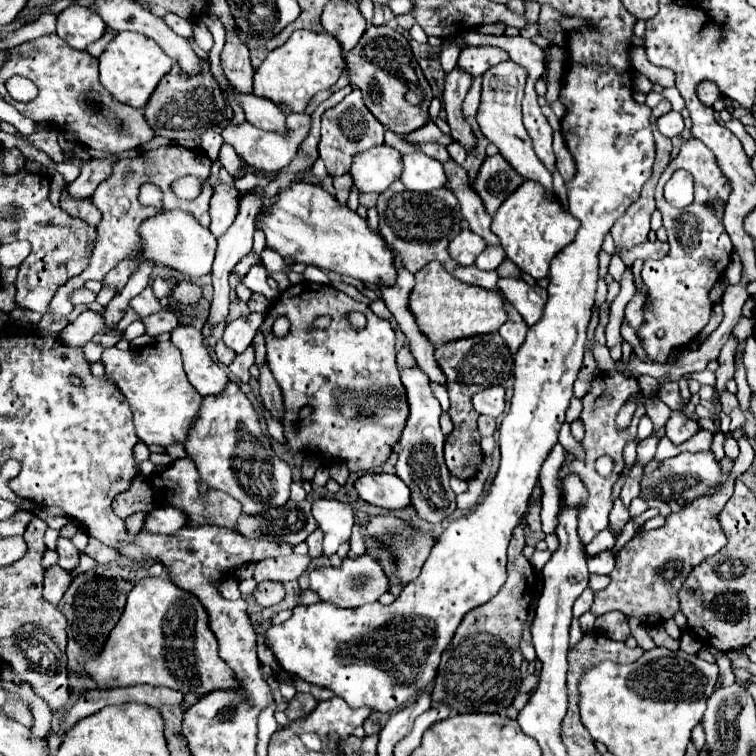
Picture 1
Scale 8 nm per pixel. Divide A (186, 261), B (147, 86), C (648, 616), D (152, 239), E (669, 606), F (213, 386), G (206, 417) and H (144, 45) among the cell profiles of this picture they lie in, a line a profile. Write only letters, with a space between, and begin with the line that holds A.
A D
B H
C E
F
G

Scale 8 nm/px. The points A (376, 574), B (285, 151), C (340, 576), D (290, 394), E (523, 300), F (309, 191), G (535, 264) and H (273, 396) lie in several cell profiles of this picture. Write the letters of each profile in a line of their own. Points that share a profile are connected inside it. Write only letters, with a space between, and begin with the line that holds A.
A C
B
D
E
F
G
H

